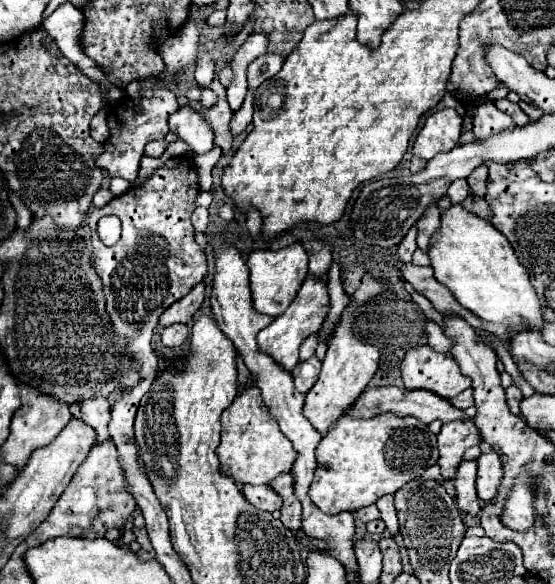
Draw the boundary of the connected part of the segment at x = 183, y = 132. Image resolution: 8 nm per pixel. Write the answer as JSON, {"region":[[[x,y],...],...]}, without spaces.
{"region":[[[183,106],[169,118],[169,128],[175,132],[193,154],[207,154],[213,148],[213,130],[207,126],[199,112],[193,112],[189,106]]]}

